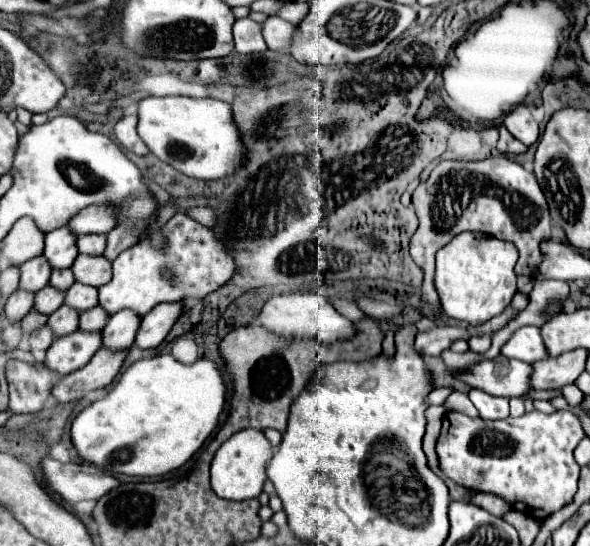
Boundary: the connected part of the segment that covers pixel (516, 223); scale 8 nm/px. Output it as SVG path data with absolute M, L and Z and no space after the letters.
M506 155L484 161L440 161L428 181L420 183L412 193L412 203L420 225L410 239L410 255L424 271L424 277L434 277L436 251L464 231L486 233L500 241L514 243L520 255L516 275L532 277L544 259L540 245L550 239L552 227L548 203L534 173Z

